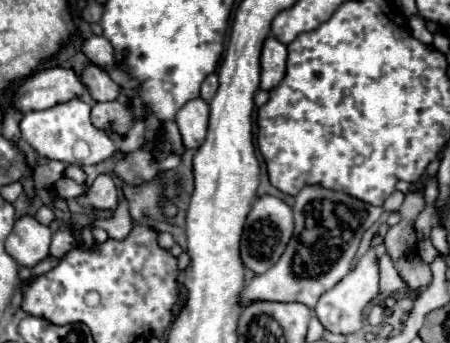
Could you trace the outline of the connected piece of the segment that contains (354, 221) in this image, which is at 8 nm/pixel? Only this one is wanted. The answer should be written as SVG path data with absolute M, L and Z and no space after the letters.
M319 184L315 186L305 186L299 190L299 194L295 196L295 232L291 242L287 244L283 256L265 272L255 276L239 294L239 306L249 306L253 302L261 302L261 300L269 300L269 302L299 302L305 304L309 308L315 308L317 300L329 290L329 286L335 286L349 270L351 270L351 262L355 258L355 252L359 248L361 236L363 232L375 222L379 220L383 208L371 206L367 202L361 202L345 192L335 192L335 190L327 190Z

